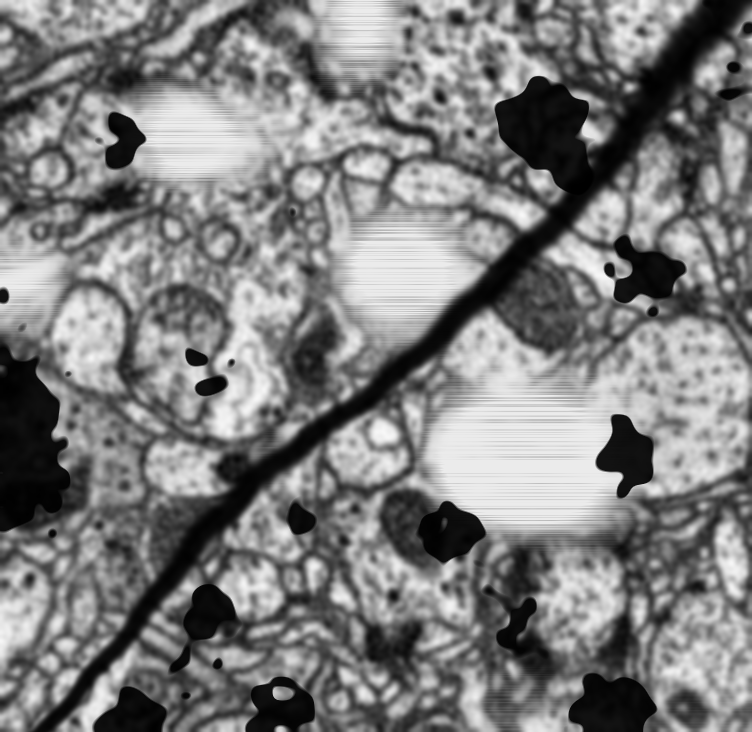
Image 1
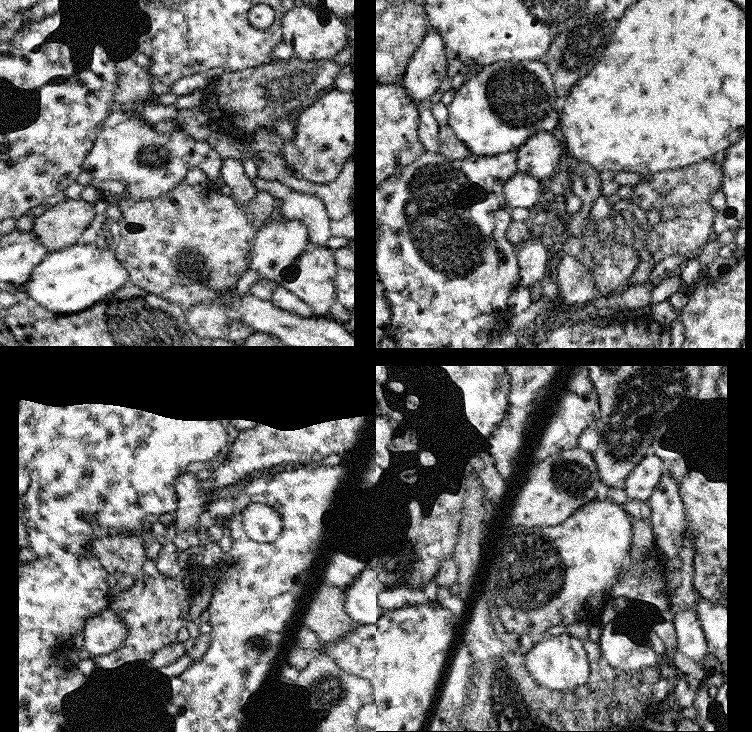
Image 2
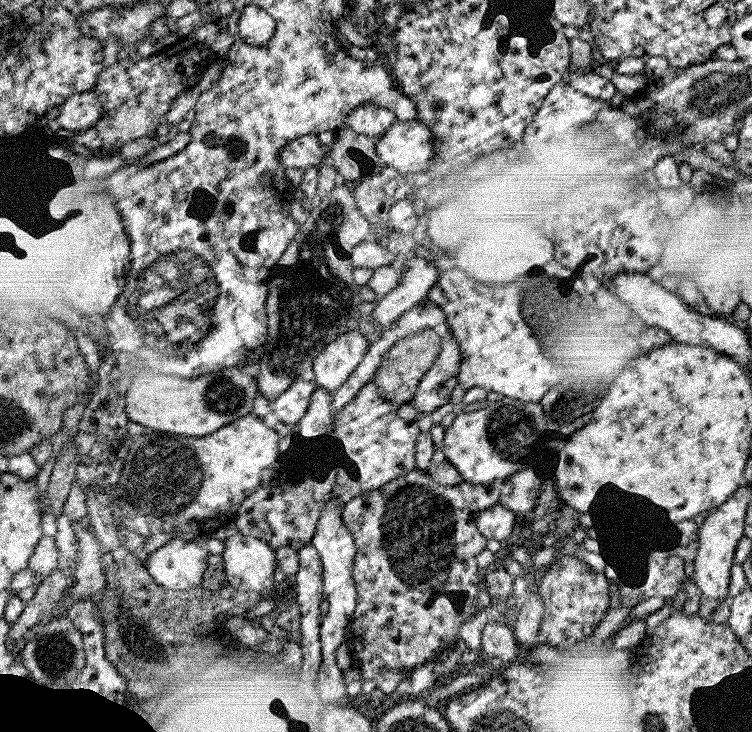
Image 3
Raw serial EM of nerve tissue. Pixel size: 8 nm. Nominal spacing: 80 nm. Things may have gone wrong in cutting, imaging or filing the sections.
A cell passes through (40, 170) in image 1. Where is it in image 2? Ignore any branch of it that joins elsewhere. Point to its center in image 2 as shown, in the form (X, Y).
(105, 633)

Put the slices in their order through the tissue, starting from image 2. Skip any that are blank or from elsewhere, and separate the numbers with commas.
2, 3, 1

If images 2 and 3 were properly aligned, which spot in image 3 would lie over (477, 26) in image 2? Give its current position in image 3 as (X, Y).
(487, 358)

